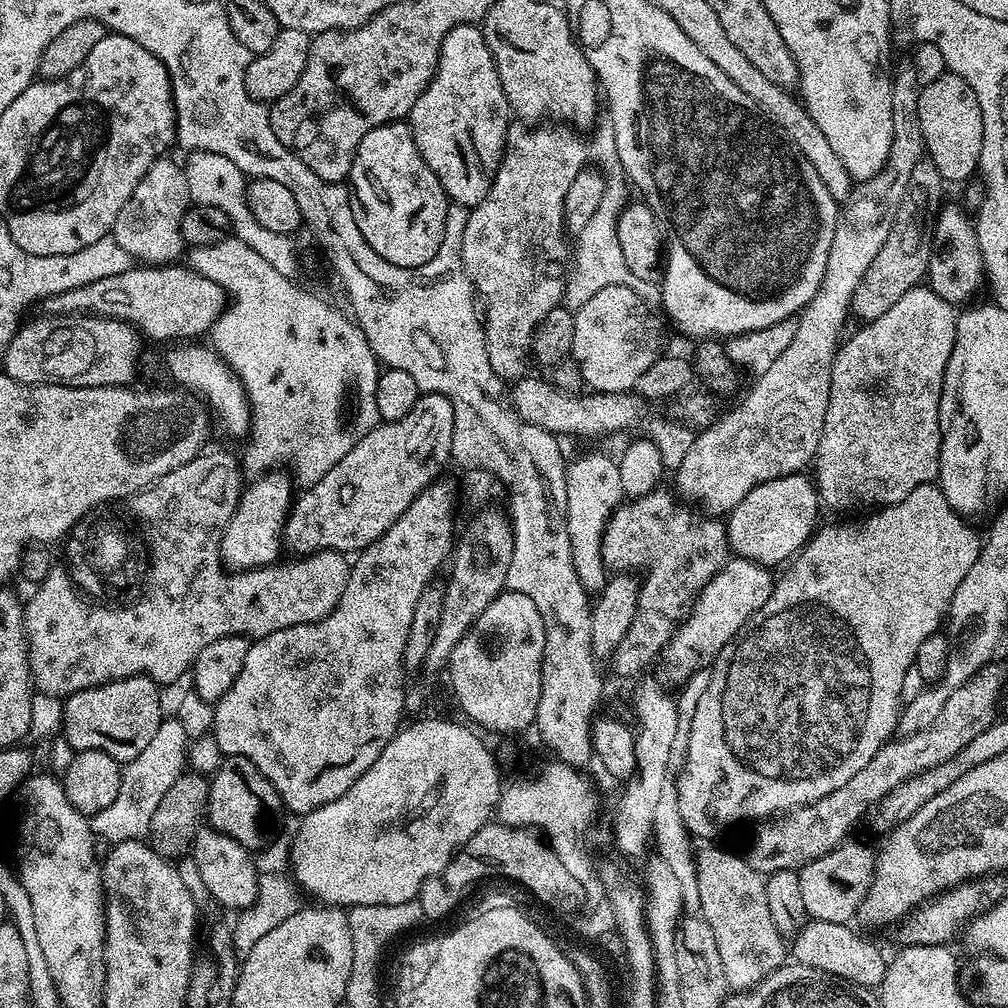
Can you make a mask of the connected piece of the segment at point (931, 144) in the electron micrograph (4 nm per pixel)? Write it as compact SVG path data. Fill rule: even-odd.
M946 71L942 78L934 78L934 82L923 85L918 98L918 123L922 125L927 159L938 166L938 174L942 174L945 182L960 184L977 175L983 144L982 109L965 79Z

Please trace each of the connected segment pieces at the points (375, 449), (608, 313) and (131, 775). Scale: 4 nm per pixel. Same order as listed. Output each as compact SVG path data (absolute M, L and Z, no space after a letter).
M433 392L421 395L419 402L406 414L406 418L381 422L353 443L350 454L326 473L326 478L314 486L303 489L293 499L284 524L282 544L297 557L314 552L331 550L345 554L359 554L397 522L414 498L441 475L444 463L449 463L452 454L454 432L454 408L447 398Z
M606 286L606 290L598 290L598 294L594 294L594 298L590 298L590 302L575 309L571 359L576 361L578 370L582 370L584 383L591 391L633 391L638 378L642 378L642 374L646 374L646 370L650 370L650 366L654 366L654 362L662 354L662 348L660 348L661 317L659 315L656 317L652 312L655 311L646 302L642 302L642 298L638 298L638 294L634 294L634 290L630 290L626 286Z
M161 719L158 731L154 734L154 738L150 738L146 750L142 750L142 754L138 754L138 758L127 761L123 765L122 786L118 786L118 798L114 798L114 802L110 802L110 806L106 806L106 810L90 817L93 837L100 839L101 836L106 842L105 845L108 846L127 840L144 840L150 830L150 818L154 818L154 809L161 804L166 790L170 790L170 786L174 786L174 782L178 782L178 778L186 771L189 745L190 737L188 738L188 732L184 729L182 721Z

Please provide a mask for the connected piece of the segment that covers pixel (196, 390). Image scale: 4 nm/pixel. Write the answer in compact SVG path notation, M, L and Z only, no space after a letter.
M180 342L169 348L172 349L169 350L168 357L165 358L164 364L168 367L169 374L172 375L173 382L171 381L171 383L202 398L203 403L211 409L214 416L214 411L216 411L216 416L220 419L221 426L224 427L230 435L247 437L252 422L252 409L248 407L248 399L246 398L244 388L240 384L239 378L232 373L232 369L228 367L228 363L225 362L223 356L211 347L205 346L205 348L203 348L200 342Z

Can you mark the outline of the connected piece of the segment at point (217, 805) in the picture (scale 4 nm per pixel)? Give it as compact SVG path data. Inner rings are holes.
M230 756L220 761L208 786L208 810L206 820L216 831L234 838L242 847L249 850L268 848L278 832L278 825L270 822L270 816L282 816L282 808L272 808L258 796L244 778L244 772L250 772L248 766L254 766L245 756Z

